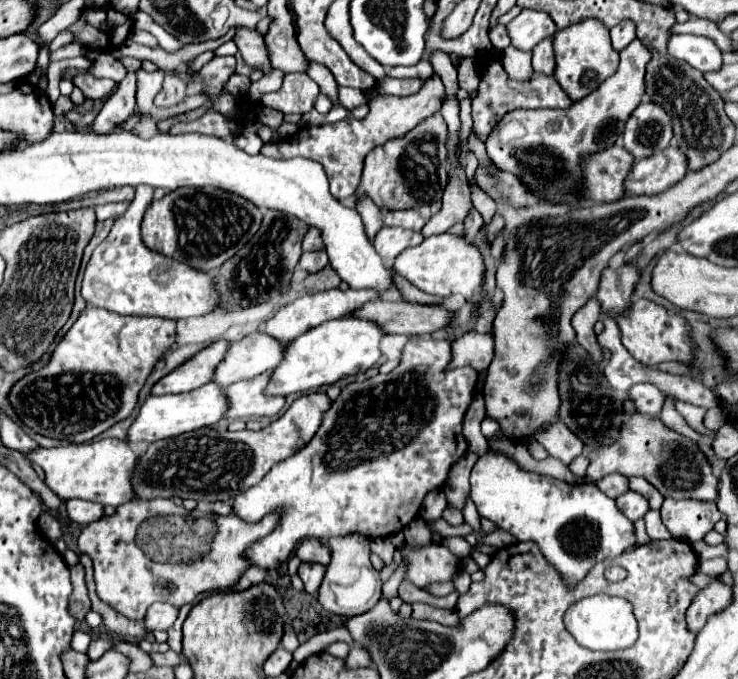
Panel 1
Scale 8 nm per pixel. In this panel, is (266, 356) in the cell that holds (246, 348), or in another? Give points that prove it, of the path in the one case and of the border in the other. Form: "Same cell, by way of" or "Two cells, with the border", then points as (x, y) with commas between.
Same cell, by way of (256, 353)

